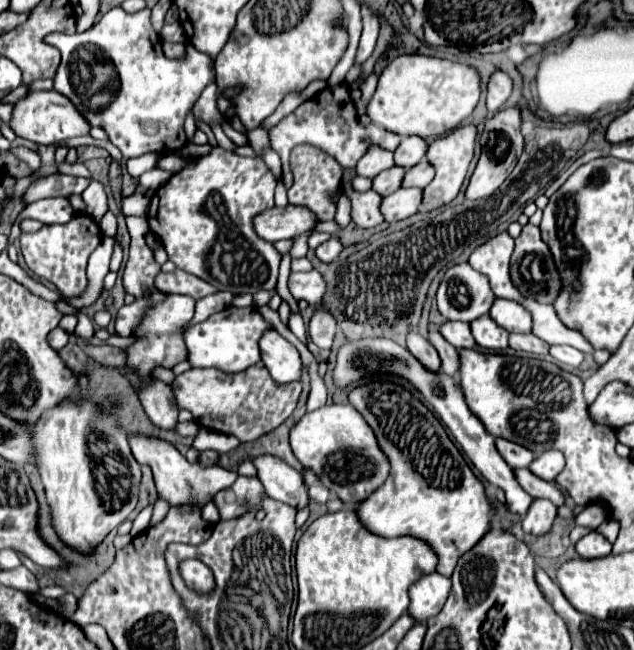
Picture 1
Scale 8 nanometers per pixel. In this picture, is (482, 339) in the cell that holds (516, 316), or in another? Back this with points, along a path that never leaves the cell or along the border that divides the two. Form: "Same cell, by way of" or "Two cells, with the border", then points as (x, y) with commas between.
Two cells, with the border (489, 314), (490, 317), (492, 317), (492, 319), (496, 321), (498, 325), (500, 325), (500, 327), (506, 329), (506, 331), (509, 334)

